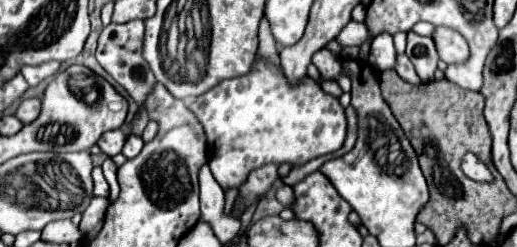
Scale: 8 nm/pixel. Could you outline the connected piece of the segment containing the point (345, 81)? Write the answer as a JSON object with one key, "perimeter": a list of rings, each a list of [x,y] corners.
{"perimeter":[[[321,49],[313,55],[315,67],[321,71],[323,79],[337,79],[343,91],[351,89],[351,79],[343,73],[343,61],[329,49]]]}

